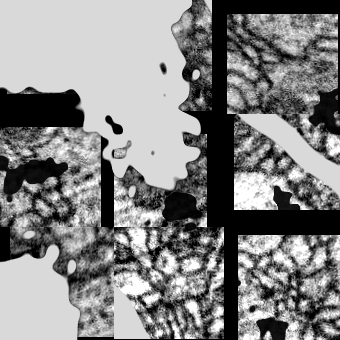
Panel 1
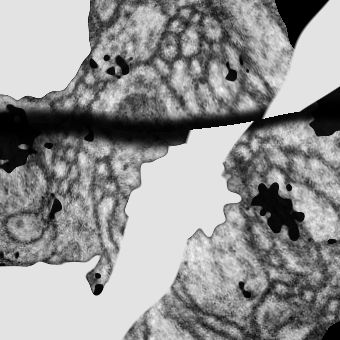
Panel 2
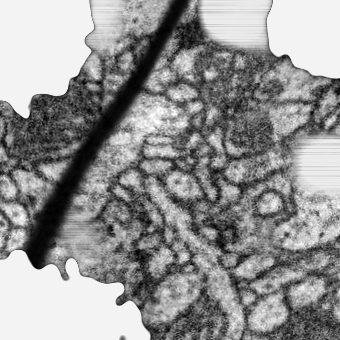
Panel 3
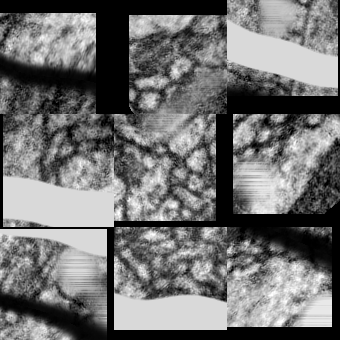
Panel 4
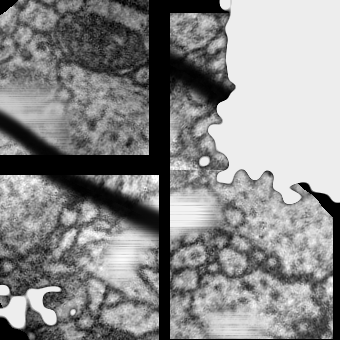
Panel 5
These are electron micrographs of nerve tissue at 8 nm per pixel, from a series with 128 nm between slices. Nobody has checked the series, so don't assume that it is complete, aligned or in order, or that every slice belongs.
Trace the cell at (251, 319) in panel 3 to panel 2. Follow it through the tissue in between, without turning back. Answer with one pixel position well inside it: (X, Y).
(167, 337)

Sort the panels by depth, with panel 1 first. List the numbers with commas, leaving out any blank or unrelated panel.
1, 4, 2, 5, 3

